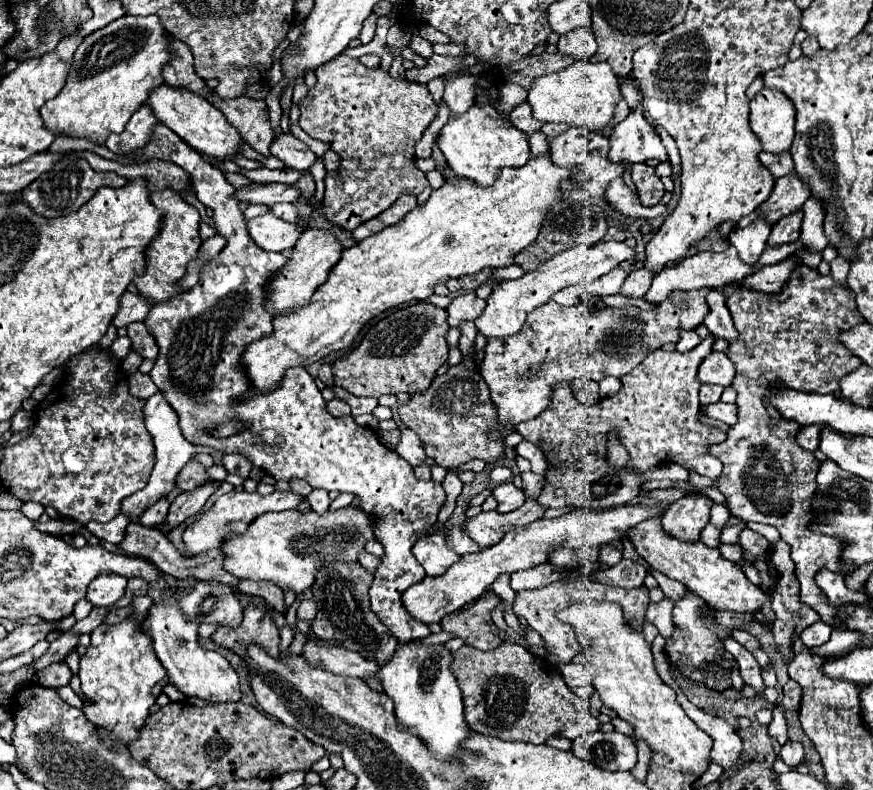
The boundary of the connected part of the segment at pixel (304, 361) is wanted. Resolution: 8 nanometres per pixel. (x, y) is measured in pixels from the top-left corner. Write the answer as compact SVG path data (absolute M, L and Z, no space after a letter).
M545 154L531 158L521 168L503 168L495 184L487 188L471 184L465 178L457 178L457 182L445 182L439 190L433 190L431 198L421 208L411 210L399 224L387 226L381 232L357 242L353 248L343 250L341 260L331 268L327 282L315 290L309 304L297 308L297 312L289 312L289 316L277 316L277 320L273 320L271 336L263 336L241 354L241 368L245 370L249 382L253 382L251 392L265 394L277 390L289 368L307 368L331 352L353 346L359 330L371 318L389 308L429 298L433 294L433 286L445 284L449 278L477 274L483 268L511 266L513 258L535 242L545 214L561 200L559 182L569 180L571 176L573 172L551 164L549 154Z

